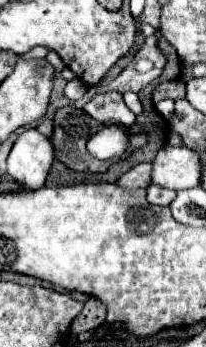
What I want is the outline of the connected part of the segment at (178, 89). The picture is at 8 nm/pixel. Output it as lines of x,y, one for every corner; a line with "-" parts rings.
173,80
173,82
161,82
157,90
153,92
153,102
161,102
163,98
179,100
185,98
185,82
183,80

